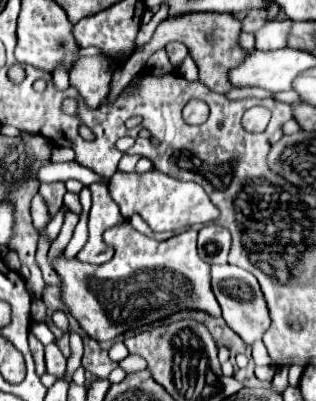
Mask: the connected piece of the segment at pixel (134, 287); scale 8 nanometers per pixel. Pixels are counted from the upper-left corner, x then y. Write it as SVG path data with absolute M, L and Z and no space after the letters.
M129 221L125 225L118 225L107 230L103 234L107 245L115 250L115 255L109 263L99 267L85 267L85 263L79 263L77 257L67 259L63 253L53 259L53 269L57 271L61 279L61 303L67 307L67 311L79 321L81 329L95 341L111 341L113 337L137 329L141 325L149 325L153 321L159 321L175 311L181 309L203 309L209 315L219 317L221 309L217 305L217 299L213 297L211 285L209 285L209 265L201 261L197 255L197 231L189 229L181 235L175 235L167 241L155 241L139 231L135 231Z

